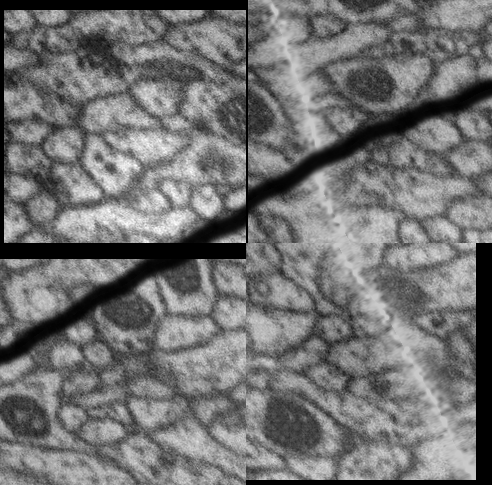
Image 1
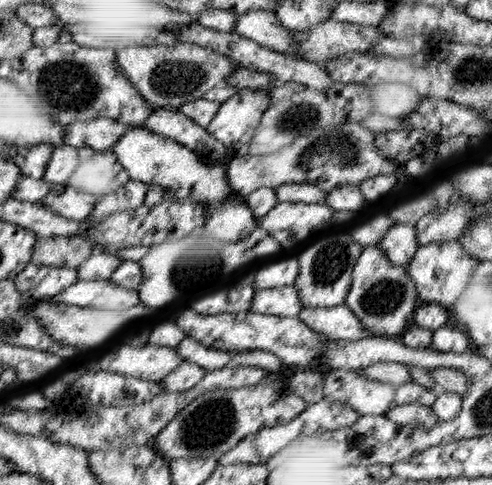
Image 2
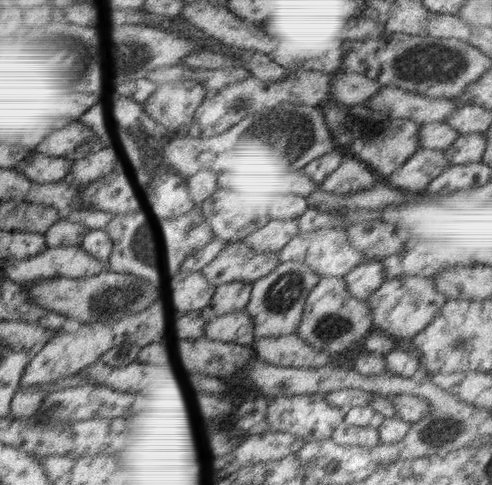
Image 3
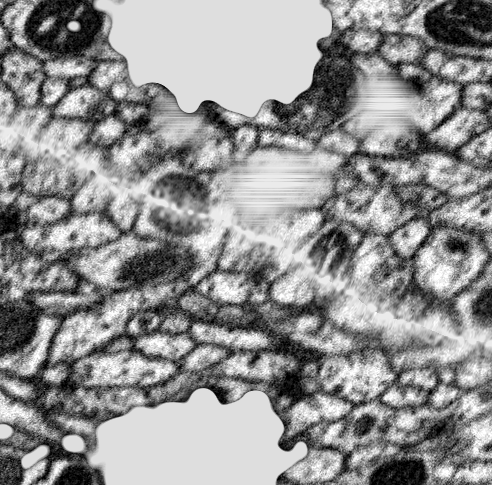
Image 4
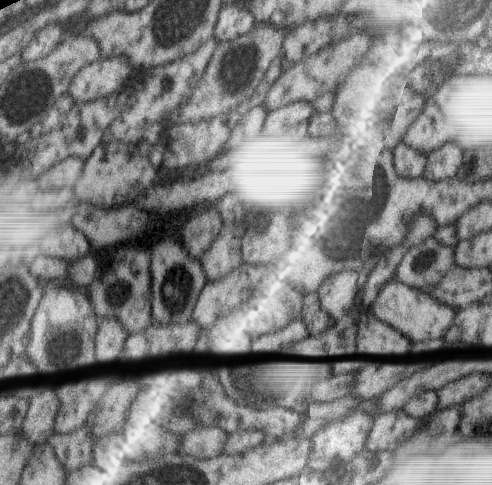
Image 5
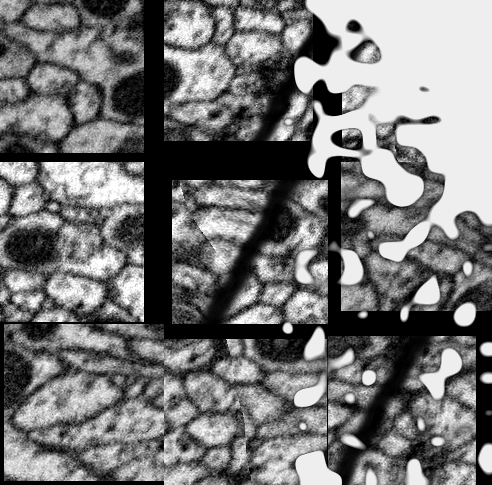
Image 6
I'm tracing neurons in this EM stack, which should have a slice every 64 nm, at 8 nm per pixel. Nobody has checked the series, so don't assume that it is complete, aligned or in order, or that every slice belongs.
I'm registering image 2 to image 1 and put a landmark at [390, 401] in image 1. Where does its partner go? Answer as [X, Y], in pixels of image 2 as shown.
[116, 407]

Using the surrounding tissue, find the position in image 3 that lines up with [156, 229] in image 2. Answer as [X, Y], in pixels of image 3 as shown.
[124, 197]

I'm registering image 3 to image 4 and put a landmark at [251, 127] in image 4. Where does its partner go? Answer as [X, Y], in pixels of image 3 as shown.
[210, 169]

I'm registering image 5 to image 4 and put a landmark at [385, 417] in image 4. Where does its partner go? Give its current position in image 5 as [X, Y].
[63, 148]

